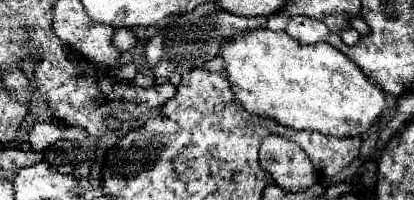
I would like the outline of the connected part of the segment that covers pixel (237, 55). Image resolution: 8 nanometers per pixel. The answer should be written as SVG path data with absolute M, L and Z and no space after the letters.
M254 30L222 46L220 56L228 64L232 92L244 110L270 116L288 128L352 138L372 128L386 108L384 90L368 82L354 62L324 42L304 46L290 40L286 32Z

